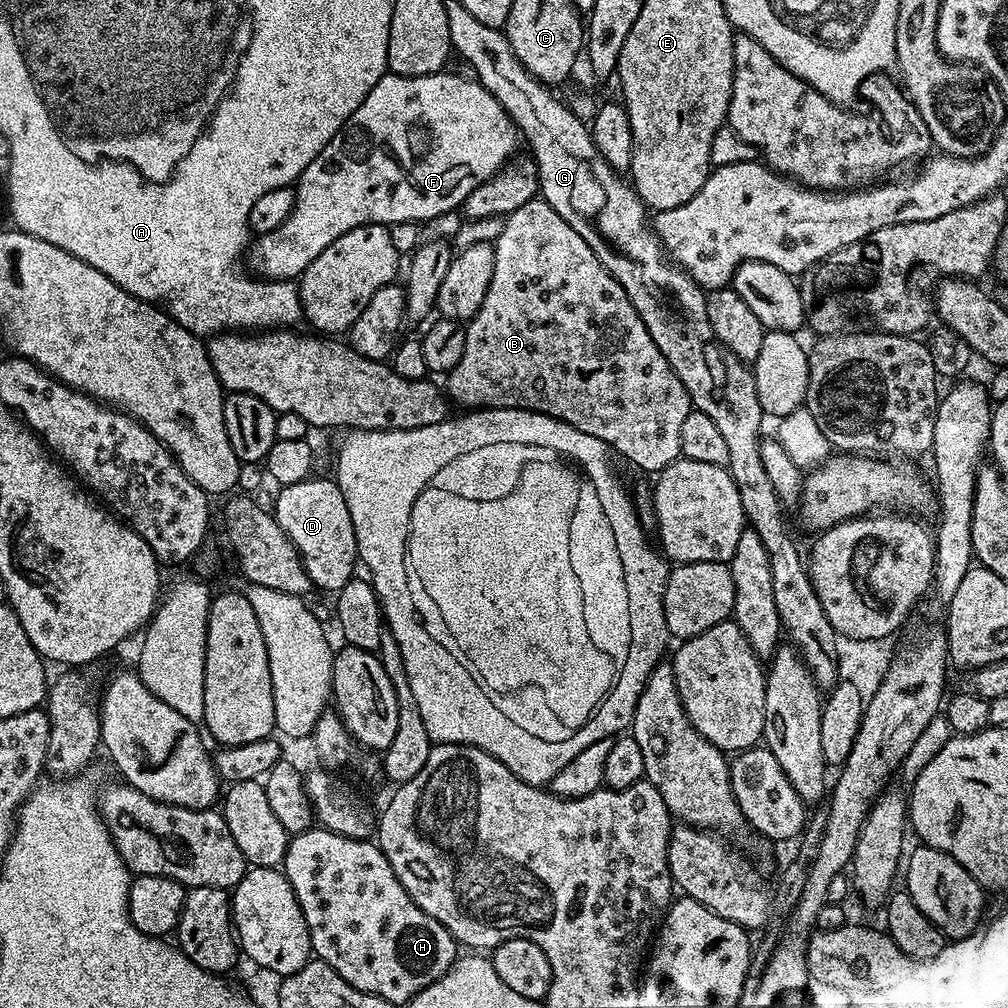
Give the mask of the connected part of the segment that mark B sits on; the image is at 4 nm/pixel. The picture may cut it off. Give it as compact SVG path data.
M533 198L526 201L518 210L507 213L504 220L504 229L501 236L494 243L496 257L494 258L494 278L490 278L490 290L486 290L486 298L482 298L482 306L467 321L465 327L465 350L462 352L461 361L458 362L446 374L448 381L443 381L442 388L447 399L453 405L461 404L464 410L479 410L481 408L533 408L535 412L545 412L570 422L578 430L598 438L603 444L607 444L613 453L625 456L636 468L644 472L658 474L670 462L681 459L679 442L681 439L682 422L685 421L688 412L693 409L692 399L688 397L686 386L674 374L670 362L658 350L654 338L646 330L638 310L630 302L626 290L621 284L602 266L602 262L590 250L590 246L582 238L580 228L569 217L558 214L554 206L550 206L542 198Z

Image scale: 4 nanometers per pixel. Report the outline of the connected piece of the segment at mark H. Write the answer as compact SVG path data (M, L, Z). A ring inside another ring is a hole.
M323 826L310 827L305 832L295 833L289 839L288 849L282 861L282 871L286 874L290 886L294 886L294 894L298 898L298 906L302 906L302 914L306 918L306 926L310 930L313 953L319 959L328 963L339 976L346 978L346 982L350 982L350 986L354 986L363 992L374 994L383 1000L388 1000L393 1006L404 1006L407 1005L413 996L420 992L420 989L425 988L428 984L433 984L439 976L444 975L456 963L458 959L458 945L455 938L450 934L450 930L446 930L446 926L442 926L442 922L432 918L426 910L422 910L410 898L410 894L402 886L402 882L398 882L398 874L394 874L394 870L390 866L386 854L381 850L379 843L372 841L371 844L370 841L371 839L368 838L343 836Z

